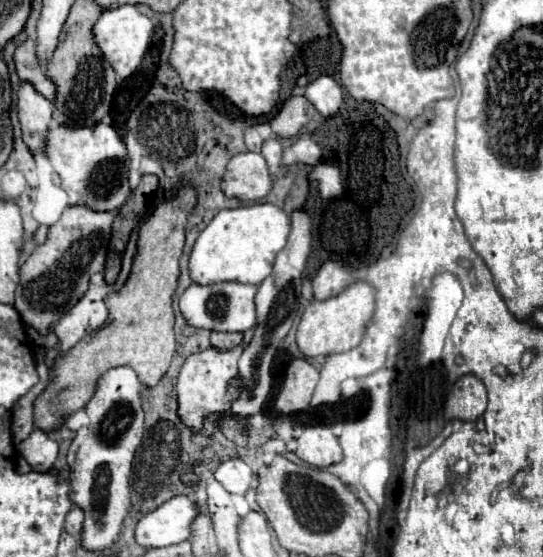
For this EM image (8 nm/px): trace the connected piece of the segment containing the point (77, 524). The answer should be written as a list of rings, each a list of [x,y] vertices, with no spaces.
[[[73,505],[69,515],[67,515],[67,519],[65,519],[65,531],[81,533],[81,529],[83,529],[83,509]]]

